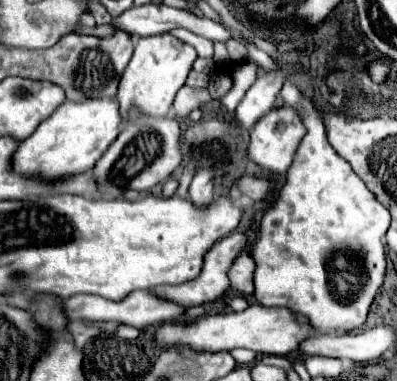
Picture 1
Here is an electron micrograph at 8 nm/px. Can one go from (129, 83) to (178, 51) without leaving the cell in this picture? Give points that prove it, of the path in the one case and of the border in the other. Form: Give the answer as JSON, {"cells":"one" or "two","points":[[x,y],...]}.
{"cells":"one","points":[[151,74],[171,55]]}

